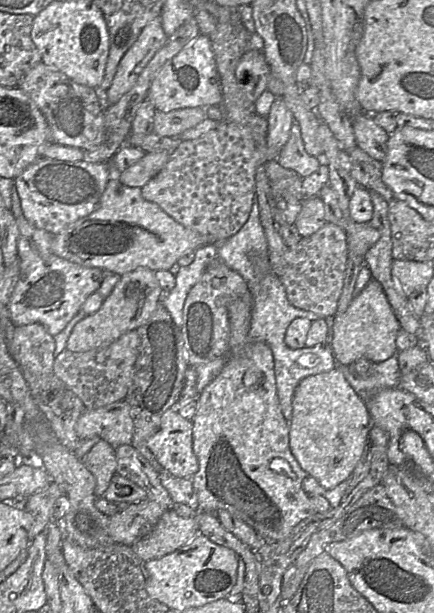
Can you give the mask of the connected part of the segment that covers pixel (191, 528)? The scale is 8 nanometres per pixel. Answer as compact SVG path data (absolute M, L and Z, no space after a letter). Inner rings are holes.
M168 509L152 530L132 544L131 548L142 561L147 562L174 552L198 535L196 515L183 518Z

